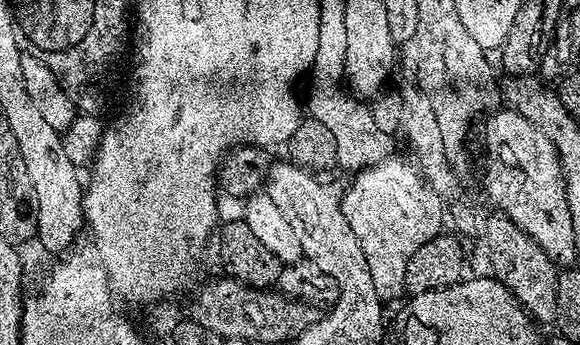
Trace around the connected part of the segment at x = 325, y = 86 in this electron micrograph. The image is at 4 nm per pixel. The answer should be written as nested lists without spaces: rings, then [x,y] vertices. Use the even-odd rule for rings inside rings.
[[[318,17],[318,21],[326,21],[324,35],[316,35],[316,52],[320,55],[320,59],[313,59],[312,66],[312,71],[317,73],[320,79],[310,77],[310,83],[318,87],[316,93],[320,93],[320,95],[306,97],[306,109],[309,116],[318,120],[330,133],[336,149],[337,164],[350,171],[364,170],[380,163],[391,154],[390,149],[394,147],[394,139],[391,134],[380,131],[374,125],[370,112],[366,112],[357,100],[352,105],[344,105],[345,97],[326,93],[328,89],[332,89],[334,77],[343,78],[343,34],[341,30],[334,29],[334,21],[330,23],[328,17]],[[328,25],[330,25],[330,29],[328,29]]]

